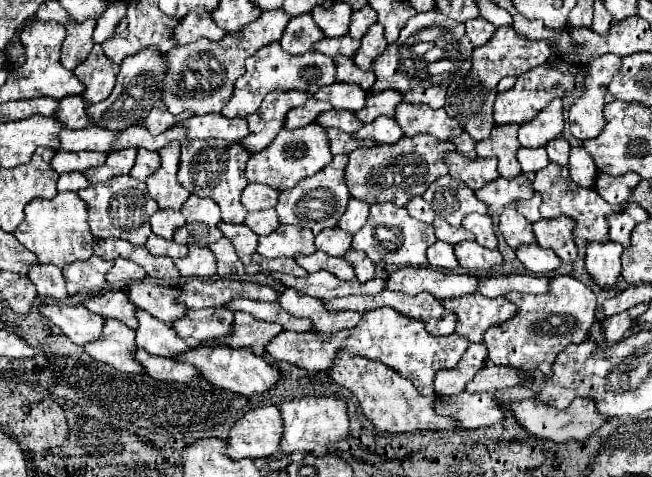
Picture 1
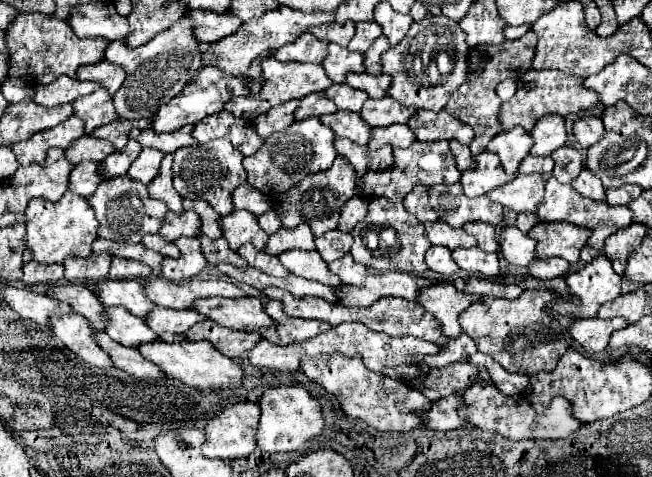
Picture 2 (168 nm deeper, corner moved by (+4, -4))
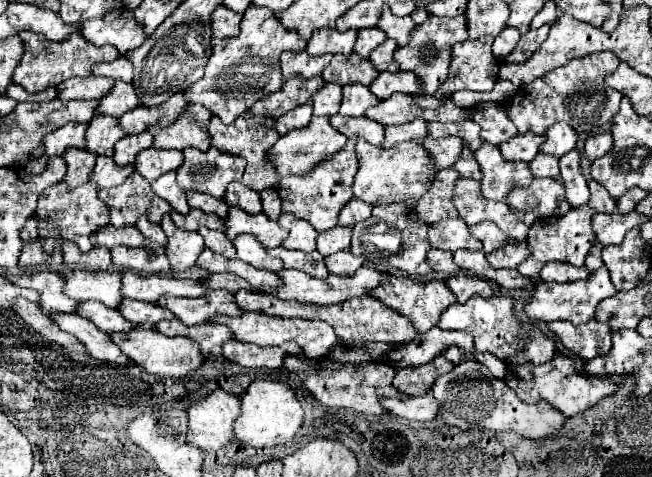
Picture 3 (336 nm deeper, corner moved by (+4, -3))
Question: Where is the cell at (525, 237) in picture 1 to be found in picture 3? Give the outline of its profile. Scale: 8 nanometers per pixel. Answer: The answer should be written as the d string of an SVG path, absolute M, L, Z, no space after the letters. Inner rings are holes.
M520 242L518 246L508 244L508 246L492 252L492 254L486 254L486 258L488 258L492 268L518 268L518 264L522 260L526 260L528 254L530 252L528 252L526 242Z

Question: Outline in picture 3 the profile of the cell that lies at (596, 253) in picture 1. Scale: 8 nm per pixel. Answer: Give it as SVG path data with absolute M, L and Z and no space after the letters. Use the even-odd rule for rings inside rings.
M602 266L600 270L592 272L590 280L586 280L586 282L564 282L564 284L540 282L540 284L536 284L530 302L524 306L524 312L526 312L528 318L540 320L540 322L566 320L566 322L572 322L572 324L584 324L584 322L590 322L594 318L596 304L604 298L614 296L614 294L616 294L616 288L610 282L608 268Z

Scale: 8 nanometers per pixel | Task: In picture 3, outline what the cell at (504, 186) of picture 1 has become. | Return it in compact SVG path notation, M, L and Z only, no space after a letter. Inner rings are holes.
M534 178L530 188L514 188L508 194L508 206L520 210L520 212L536 212L538 216L554 216L554 208L558 200L564 196L564 184L556 178Z

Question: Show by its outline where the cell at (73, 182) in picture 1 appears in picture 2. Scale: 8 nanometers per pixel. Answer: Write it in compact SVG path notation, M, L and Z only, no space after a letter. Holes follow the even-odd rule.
M82 161L70 171L70 181L68 181L68 191L78 193L82 197L88 197L94 193L98 183L102 181L102 175L98 175L98 165L92 161Z

